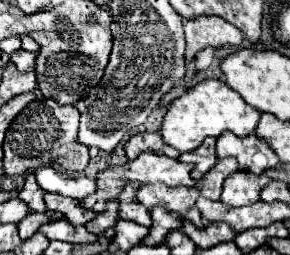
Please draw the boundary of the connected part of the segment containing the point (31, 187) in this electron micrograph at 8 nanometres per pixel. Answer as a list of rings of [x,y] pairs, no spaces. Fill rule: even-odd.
[[[29,174],[27,180],[25,180],[25,188],[19,192],[19,198],[25,200],[25,204],[29,204],[29,208],[31,208],[33,212],[47,212],[43,194],[45,194],[45,190],[37,184],[35,174]]]

